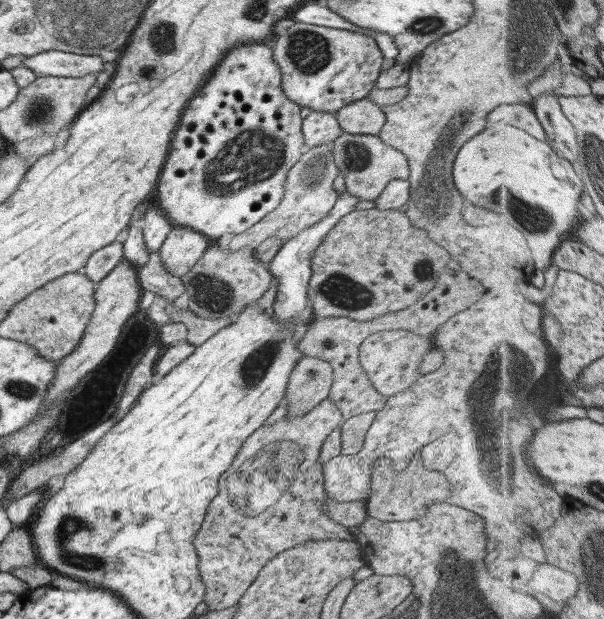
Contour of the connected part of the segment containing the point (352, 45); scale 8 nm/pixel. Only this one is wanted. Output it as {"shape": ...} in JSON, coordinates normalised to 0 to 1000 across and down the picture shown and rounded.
{"shape":[[[492,34],[474,48],[464,48],[464,55],[454,57],[449,74],[454,97],[465,115],[465,144],[483,165],[498,173],[507,171],[526,181],[558,183],[570,170],[608,157],[611,149],[623,142],[637,97],[618,58]]]}

